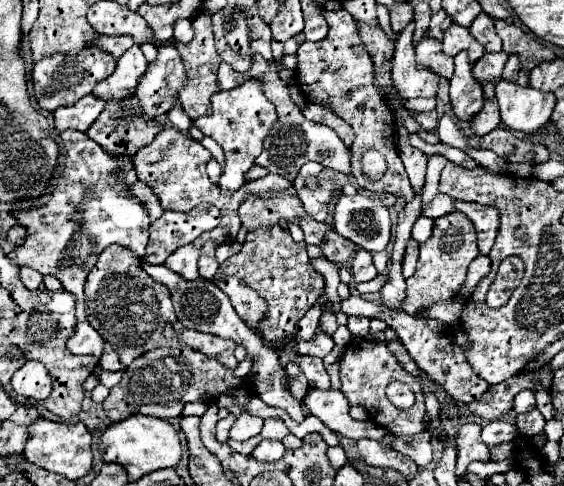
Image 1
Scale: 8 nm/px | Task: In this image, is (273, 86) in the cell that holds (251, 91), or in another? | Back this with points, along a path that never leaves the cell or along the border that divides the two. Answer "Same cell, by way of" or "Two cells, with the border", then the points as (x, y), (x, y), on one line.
Two cells, with the border (221, 91), (238, 88), (238, 86), (241, 86), (249, 79), (260, 81), (263, 84), (264, 94), (276, 109), (277, 120), (273, 127)

